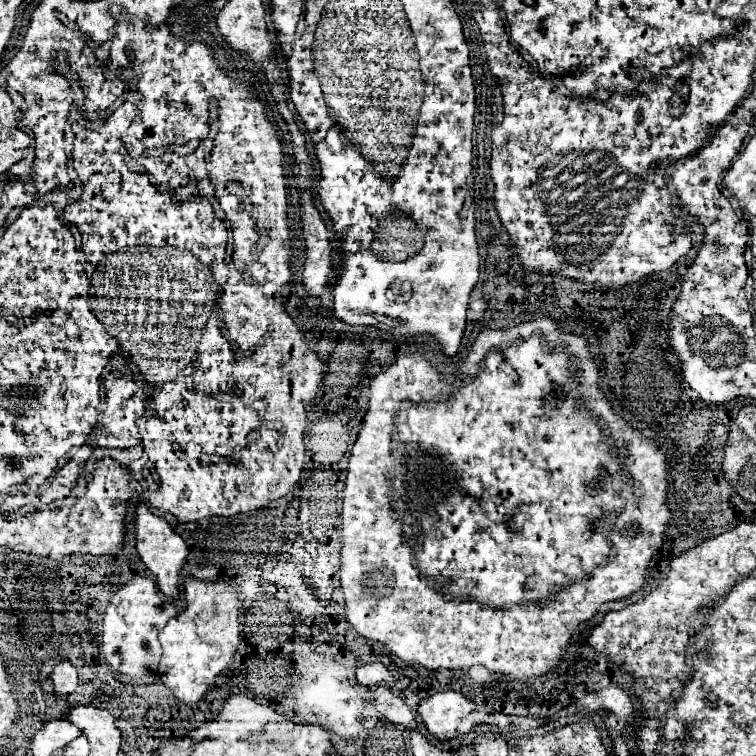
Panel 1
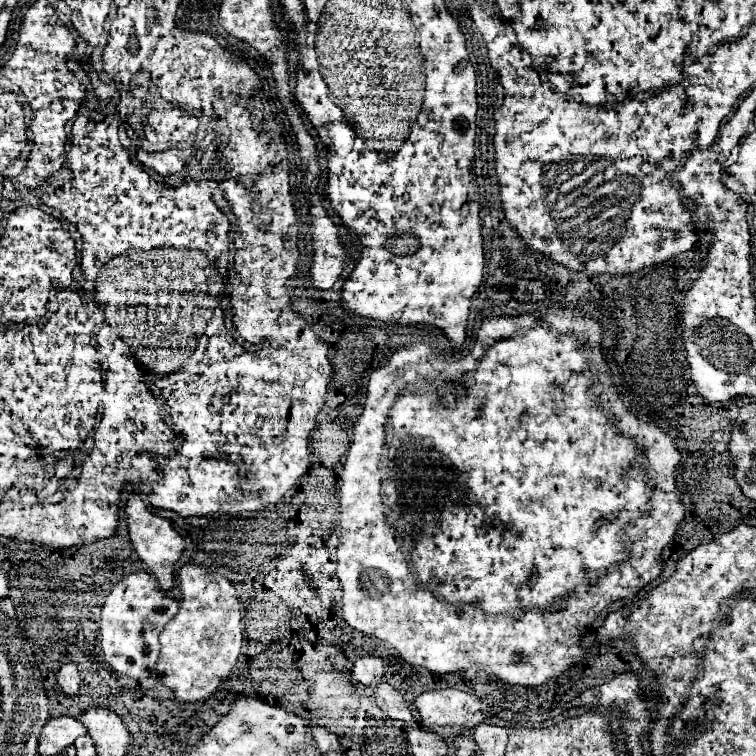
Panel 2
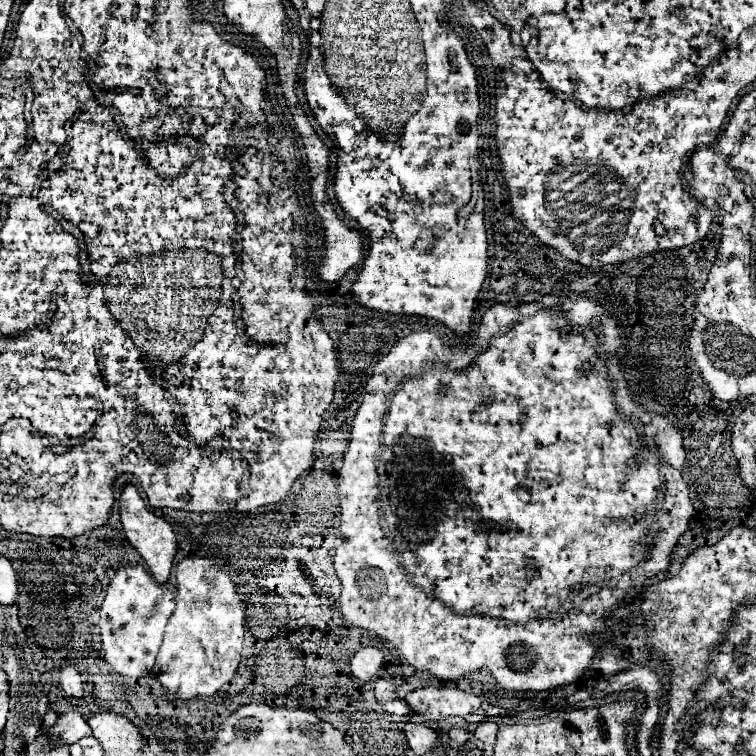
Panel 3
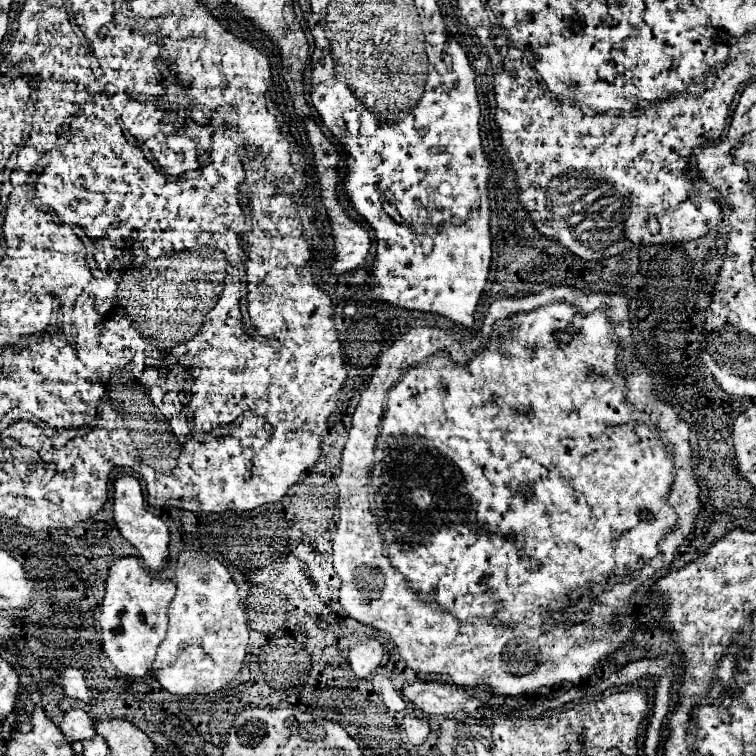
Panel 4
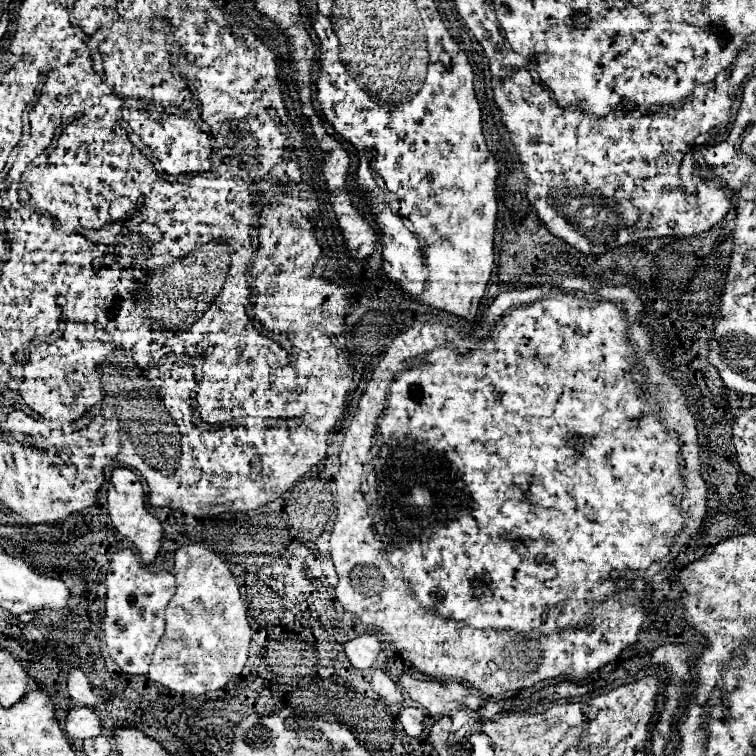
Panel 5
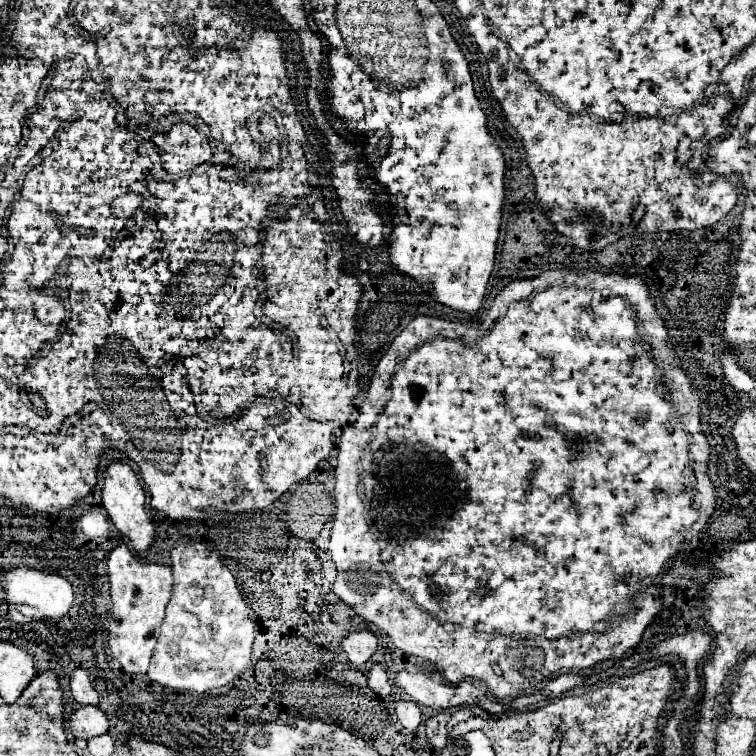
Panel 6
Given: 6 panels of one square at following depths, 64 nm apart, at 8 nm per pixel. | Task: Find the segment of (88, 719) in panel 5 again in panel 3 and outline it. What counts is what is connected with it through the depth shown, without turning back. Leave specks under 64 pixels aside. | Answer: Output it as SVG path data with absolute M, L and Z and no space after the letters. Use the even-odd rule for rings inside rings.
M68 712L58 716L58 722L52 726L52 732L56 732L56 736L60 736L60 740L64 740L66 744L74 744L84 736L92 736L90 726L80 712Z

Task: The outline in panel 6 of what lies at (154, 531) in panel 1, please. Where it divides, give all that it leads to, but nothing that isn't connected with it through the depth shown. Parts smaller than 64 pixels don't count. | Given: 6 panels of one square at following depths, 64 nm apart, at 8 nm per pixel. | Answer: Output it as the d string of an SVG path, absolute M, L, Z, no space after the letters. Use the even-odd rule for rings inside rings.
M112 460L110 466L104 470L102 506L106 508L106 512L108 512L110 520L114 522L114 526L132 542L134 550L136 550L140 556L146 556L146 550L148 550L148 546L150 546L152 540L154 540L154 526L152 526L152 520L150 520L148 514L146 514L144 502L146 502L146 496L144 496L144 490L142 490L142 486L140 486L140 480L138 480L138 476L134 474L134 470L132 470L126 462Z

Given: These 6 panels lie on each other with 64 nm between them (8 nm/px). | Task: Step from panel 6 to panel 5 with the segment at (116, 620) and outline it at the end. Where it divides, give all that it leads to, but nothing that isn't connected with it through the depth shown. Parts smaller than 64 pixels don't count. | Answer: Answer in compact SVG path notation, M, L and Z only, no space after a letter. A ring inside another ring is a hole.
M122 548L110 560L106 588L104 644L108 646L108 656L112 656L126 674L148 674L152 652L164 634L164 610L176 590L174 576L166 570L150 572L138 554Z

